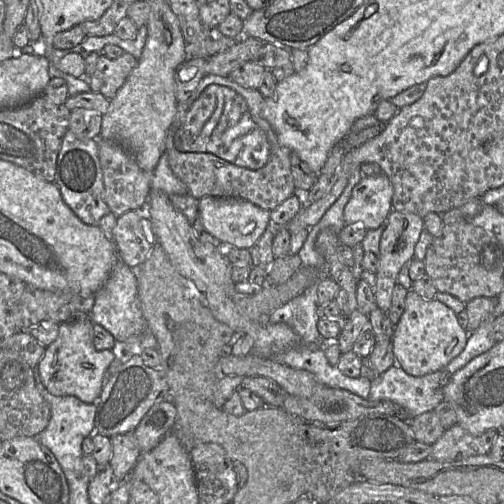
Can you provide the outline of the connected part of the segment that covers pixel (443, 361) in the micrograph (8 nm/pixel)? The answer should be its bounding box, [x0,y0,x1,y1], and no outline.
[392,289,468,376]

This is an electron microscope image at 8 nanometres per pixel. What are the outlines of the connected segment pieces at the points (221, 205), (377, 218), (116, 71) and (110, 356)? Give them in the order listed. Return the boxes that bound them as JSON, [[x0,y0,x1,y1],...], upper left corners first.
[[198,196,271,250],[344,173,393,230],[88,52,138,100],[37,318,115,403]]

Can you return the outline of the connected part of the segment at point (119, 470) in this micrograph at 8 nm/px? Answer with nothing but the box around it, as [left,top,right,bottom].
[109,432,142,483]

